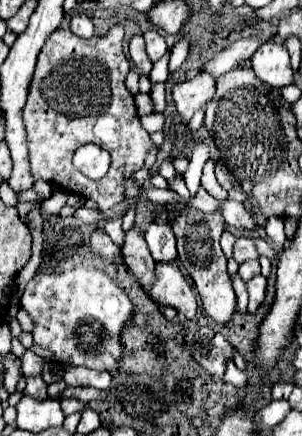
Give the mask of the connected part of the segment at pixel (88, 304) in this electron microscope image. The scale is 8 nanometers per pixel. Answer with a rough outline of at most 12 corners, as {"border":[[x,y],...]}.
{"border":[[102,270],[36,274],[34,344],[112,372],[134,316]]}

